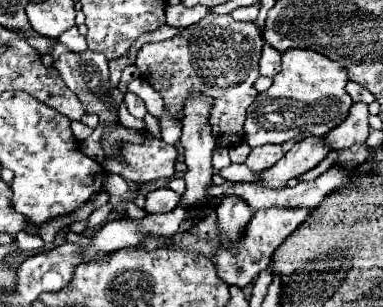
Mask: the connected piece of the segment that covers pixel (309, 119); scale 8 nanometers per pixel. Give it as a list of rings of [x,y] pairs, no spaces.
[[[301,48],[285,50],[281,58],[281,72],[273,78],[271,88],[261,92],[247,110],[245,142],[255,148],[263,144],[281,144],[299,134],[325,136],[349,114],[353,100],[345,92],[347,82],[347,70],[323,54]]]

